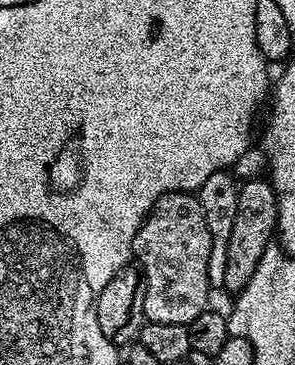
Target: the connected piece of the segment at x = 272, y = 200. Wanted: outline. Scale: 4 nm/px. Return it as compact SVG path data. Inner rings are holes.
M268 178L249 179L239 186L239 202L235 209L235 222L231 229L231 241L227 241L227 269L223 272L224 290L236 293L251 281L259 257L271 245L277 229L277 192Z

